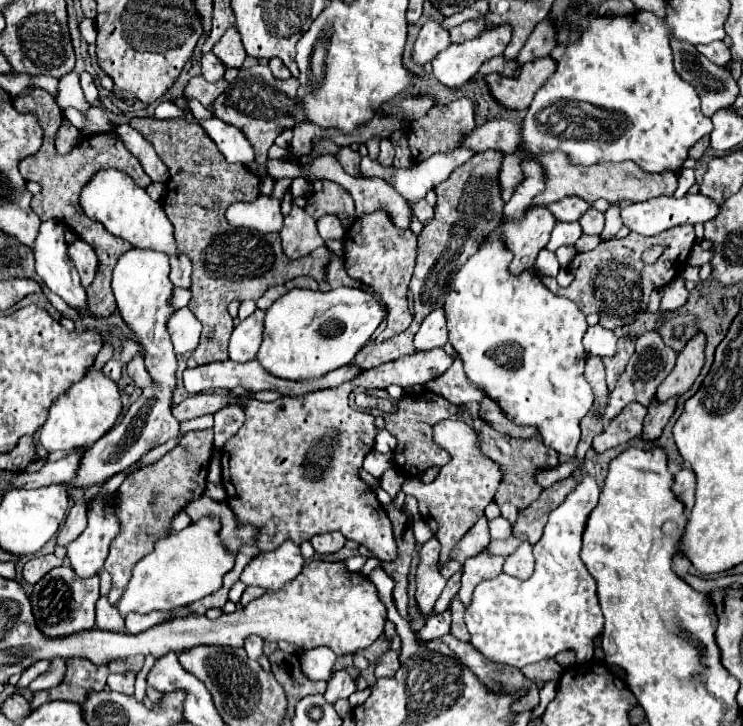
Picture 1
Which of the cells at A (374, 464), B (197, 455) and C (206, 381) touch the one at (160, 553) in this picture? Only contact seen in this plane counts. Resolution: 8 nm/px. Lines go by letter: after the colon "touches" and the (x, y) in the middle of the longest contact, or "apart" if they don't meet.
A: apart
B: touches (134, 566)
C: apart

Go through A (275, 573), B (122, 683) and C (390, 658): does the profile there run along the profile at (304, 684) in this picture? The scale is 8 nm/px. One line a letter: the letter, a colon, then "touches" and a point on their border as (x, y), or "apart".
A: apart
B: apart
C: apart

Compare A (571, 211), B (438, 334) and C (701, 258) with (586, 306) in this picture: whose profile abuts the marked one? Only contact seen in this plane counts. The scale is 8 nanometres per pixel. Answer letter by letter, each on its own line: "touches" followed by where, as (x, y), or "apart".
A: apart
B: apart
C: touches (690, 252)

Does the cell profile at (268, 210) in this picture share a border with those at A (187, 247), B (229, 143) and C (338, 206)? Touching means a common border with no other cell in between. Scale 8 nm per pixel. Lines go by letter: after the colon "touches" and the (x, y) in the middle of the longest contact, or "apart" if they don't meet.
A: touches (245, 226)
B: apart
C: apart

